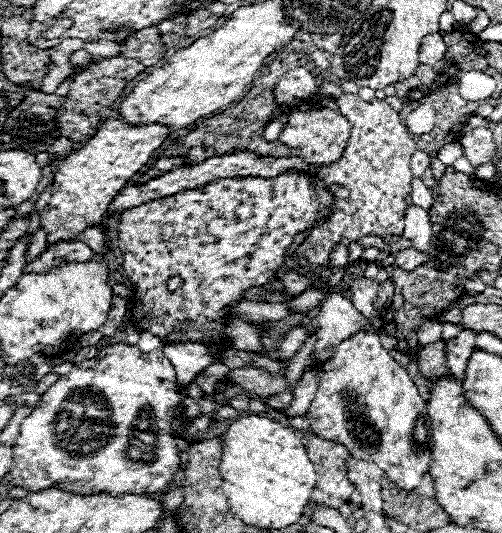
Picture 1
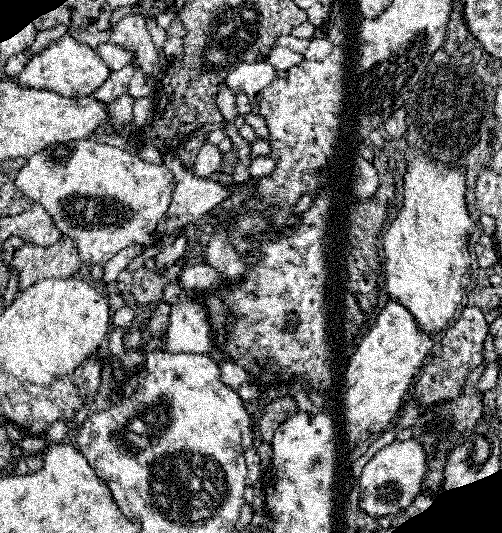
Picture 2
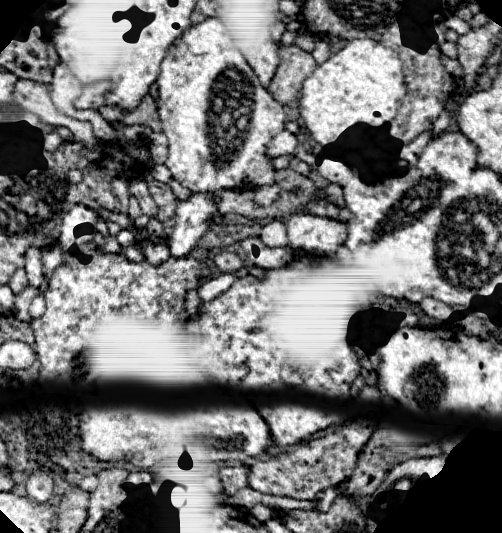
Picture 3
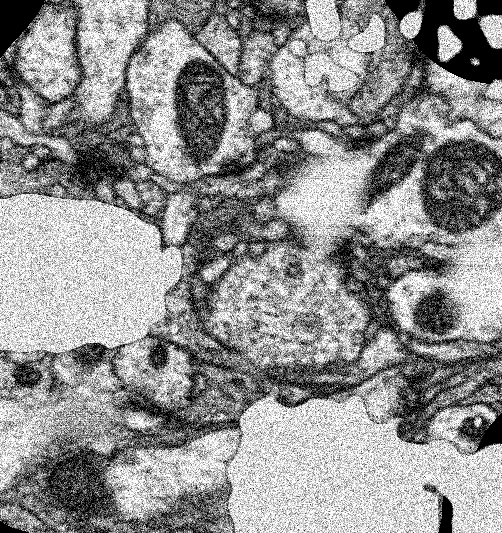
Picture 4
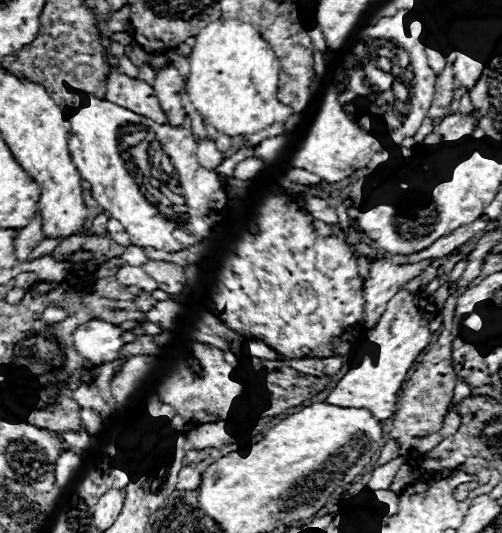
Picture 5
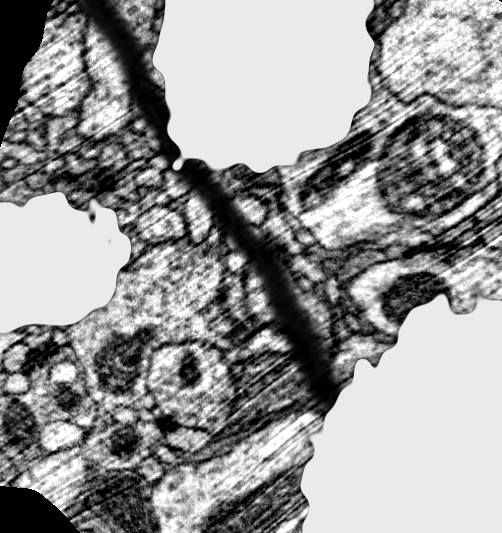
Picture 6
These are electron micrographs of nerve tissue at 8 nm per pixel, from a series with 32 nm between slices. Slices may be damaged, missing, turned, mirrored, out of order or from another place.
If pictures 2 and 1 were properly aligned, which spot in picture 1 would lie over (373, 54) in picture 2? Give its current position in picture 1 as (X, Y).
(386, 59)

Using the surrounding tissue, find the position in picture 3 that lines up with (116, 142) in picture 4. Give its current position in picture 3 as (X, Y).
(139, 136)

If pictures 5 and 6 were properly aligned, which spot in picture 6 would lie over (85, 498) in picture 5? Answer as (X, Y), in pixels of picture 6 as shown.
(32, 413)

